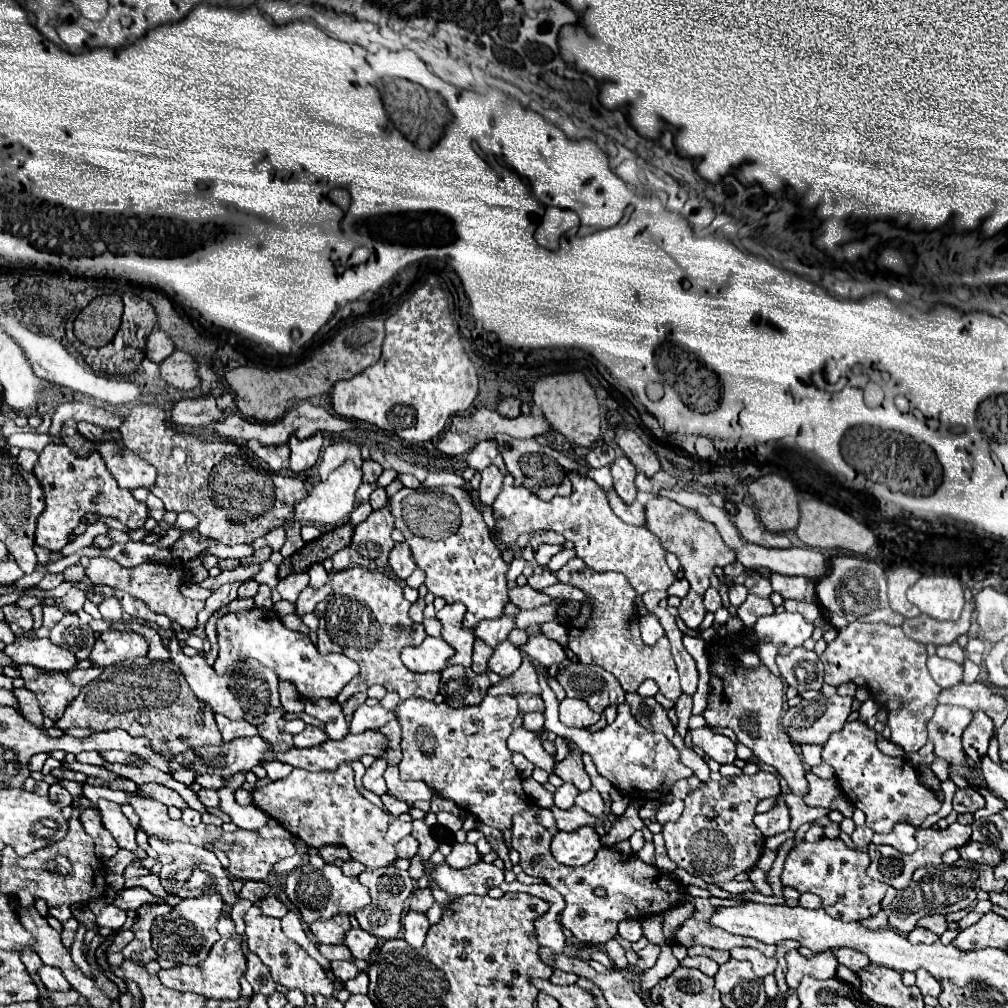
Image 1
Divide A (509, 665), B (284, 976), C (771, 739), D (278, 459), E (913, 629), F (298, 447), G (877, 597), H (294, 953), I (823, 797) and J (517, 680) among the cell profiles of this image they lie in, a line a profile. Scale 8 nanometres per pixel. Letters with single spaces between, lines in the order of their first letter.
A
B H
C
D
E
F
G
I
J

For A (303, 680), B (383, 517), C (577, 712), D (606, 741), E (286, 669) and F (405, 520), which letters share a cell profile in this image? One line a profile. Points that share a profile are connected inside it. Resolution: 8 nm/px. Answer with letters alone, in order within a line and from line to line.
A E
B
C
D
F

